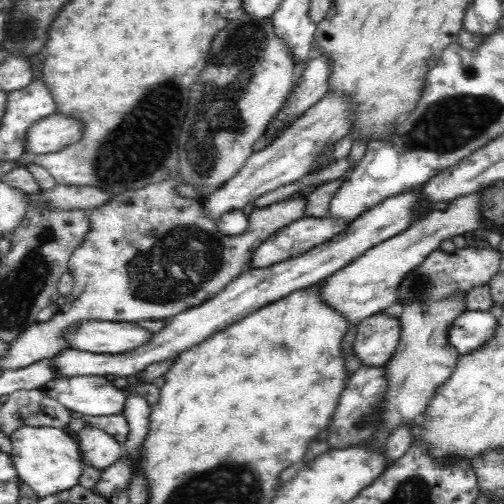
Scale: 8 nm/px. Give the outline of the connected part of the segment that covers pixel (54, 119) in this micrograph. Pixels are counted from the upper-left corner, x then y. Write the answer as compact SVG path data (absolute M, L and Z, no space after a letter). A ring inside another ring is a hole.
M56 112L28 130L26 153L38 155L58 152L80 141L83 134L84 122L81 119Z

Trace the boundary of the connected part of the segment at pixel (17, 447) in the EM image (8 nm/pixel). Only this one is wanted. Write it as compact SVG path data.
M22 426L22 428L14 430L11 435L11 443L13 444L13 449L10 455L18 477L27 486L30 486L31 492L34 492L38 500L42 500L50 495L60 494L60 492L79 485L79 478L82 475L82 468L85 466L85 461L81 457L80 446L69 435L68 430L50 428L49 426L40 426L38 428Z

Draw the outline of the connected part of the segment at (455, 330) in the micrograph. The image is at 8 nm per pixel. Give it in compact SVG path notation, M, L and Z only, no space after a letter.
M493 310L464 311L447 326L448 343L459 355L482 348L494 336L497 313Z

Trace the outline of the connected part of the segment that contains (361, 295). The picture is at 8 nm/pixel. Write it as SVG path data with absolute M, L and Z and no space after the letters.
M472 193L462 196L450 202L450 207L445 211L433 210L422 221L411 225L408 229L396 234L393 238L366 250L350 265L344 266L342 270L334 272L327 277L327 283L320 295L328 301L329 306L334 307L345 315L350 322L350 332L343 342L344 367L346 367L346 382L361 367L361 363L352 351L354 338L357 334L359 322L370 315L378 314L389 306L398 303L398 285L406 274L418 268L426 256L436 248L440 248L440 242L446 238L472 232L482 227L481 218L481 196L480 193Z

